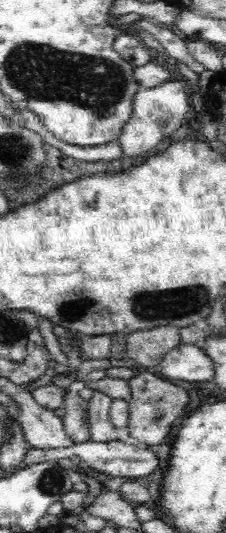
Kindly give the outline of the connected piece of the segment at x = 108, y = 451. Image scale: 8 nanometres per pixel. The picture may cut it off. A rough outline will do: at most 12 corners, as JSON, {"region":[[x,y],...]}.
{"region":[[117,440],[71,448],[29,447],[28,467],[71,457],[91,470],[131,479],[155,472],[159,457]]}

